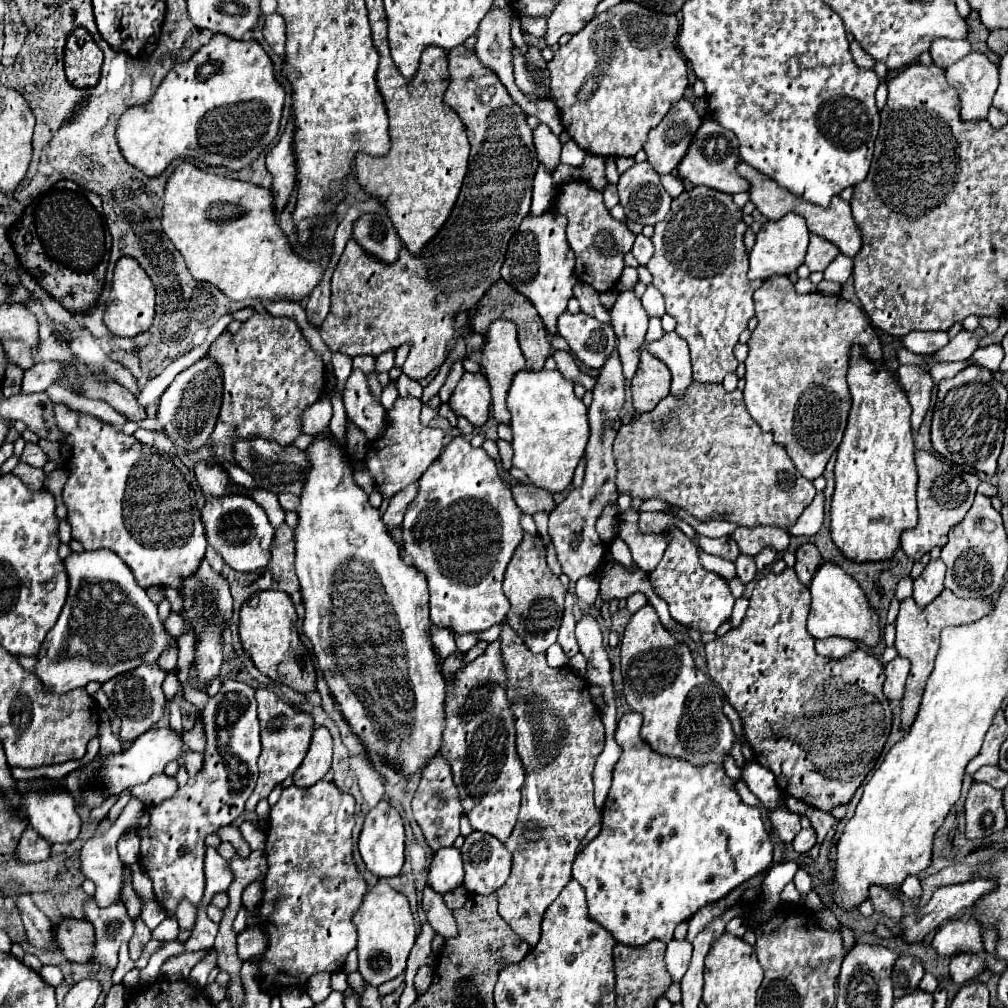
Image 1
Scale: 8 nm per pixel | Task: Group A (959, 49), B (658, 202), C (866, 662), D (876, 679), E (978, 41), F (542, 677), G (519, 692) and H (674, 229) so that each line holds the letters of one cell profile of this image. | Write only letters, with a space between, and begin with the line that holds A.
A
B
C D
E
F G
H

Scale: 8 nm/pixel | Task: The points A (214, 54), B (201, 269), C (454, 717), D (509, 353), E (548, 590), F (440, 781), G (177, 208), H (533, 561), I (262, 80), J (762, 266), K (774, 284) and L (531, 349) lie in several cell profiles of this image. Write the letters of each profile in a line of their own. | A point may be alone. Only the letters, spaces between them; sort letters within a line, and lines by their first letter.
A I
B G
C
D
E H
F
J
K
L

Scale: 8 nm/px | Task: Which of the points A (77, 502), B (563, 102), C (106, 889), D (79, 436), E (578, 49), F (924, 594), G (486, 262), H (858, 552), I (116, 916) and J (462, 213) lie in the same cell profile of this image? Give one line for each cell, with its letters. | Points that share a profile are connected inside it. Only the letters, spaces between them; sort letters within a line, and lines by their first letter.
A D
B E
C
F
G J
H
I

